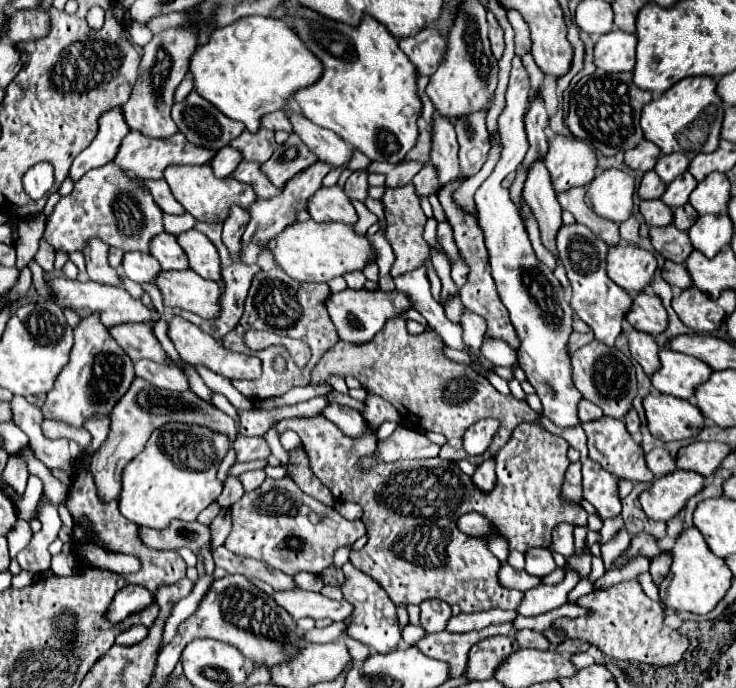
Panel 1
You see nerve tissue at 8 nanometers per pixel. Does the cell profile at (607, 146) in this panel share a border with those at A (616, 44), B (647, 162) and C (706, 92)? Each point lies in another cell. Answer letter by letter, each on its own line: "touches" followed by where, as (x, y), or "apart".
A: touches (614, 72)
B: touches (632, 148)
C: touches (640, 117)

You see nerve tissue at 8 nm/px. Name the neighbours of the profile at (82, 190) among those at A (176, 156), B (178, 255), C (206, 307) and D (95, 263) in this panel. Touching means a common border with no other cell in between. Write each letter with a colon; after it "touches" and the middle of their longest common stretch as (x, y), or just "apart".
A: touches (127, 171)
B: touches (152, 238)
C: apart
D: touches (99, 238)

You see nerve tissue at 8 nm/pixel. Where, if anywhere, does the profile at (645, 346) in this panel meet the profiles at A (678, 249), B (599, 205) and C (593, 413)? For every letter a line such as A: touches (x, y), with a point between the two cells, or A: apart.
A: apart
B: apart
C: apart

